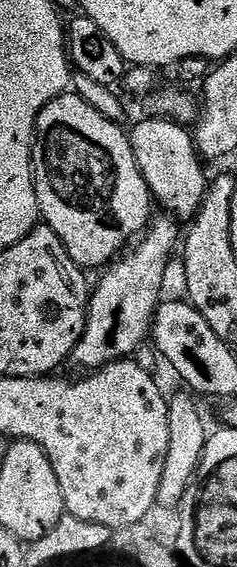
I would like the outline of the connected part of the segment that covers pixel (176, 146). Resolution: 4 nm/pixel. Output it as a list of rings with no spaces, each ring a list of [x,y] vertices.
[[[143,117],[135,128],[130,128],[129,138],[133,157],[149,185],[152,200],[158,206],[160,203],[167,210],[164,212],[176,220],[194,219],[207,192],[209,175],[203,172],[205,163],[192,132],[184,124],[172,123],[170,119]]]

